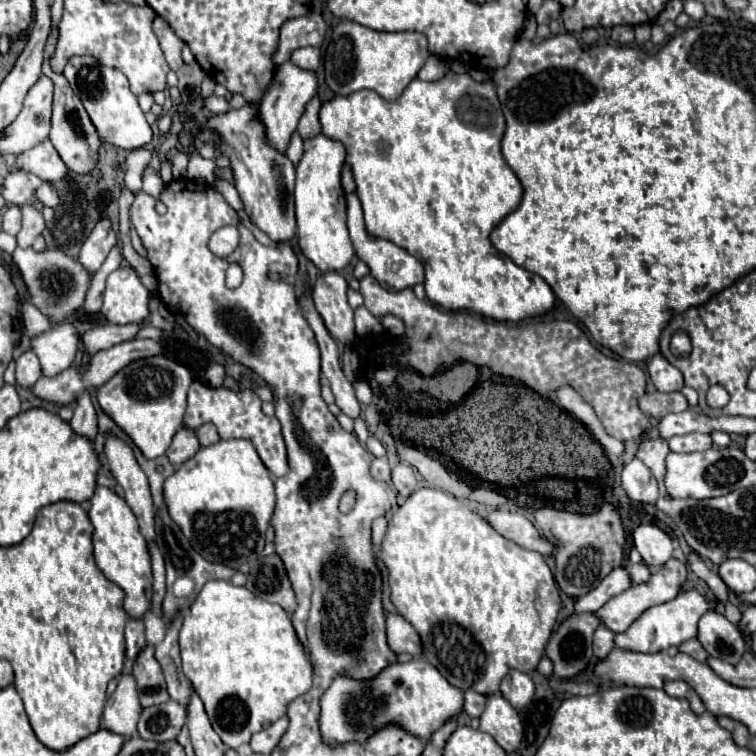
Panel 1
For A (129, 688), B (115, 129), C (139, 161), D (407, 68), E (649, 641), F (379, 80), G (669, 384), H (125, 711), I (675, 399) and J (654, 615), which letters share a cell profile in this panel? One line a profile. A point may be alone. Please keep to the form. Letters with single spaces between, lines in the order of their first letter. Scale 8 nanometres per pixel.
A H
B
C
D F
E J
G
I

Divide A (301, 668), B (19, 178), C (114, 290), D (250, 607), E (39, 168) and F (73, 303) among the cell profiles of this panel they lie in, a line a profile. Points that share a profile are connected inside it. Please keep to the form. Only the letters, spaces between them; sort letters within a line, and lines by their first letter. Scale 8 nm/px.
A D
B
C
E
F

